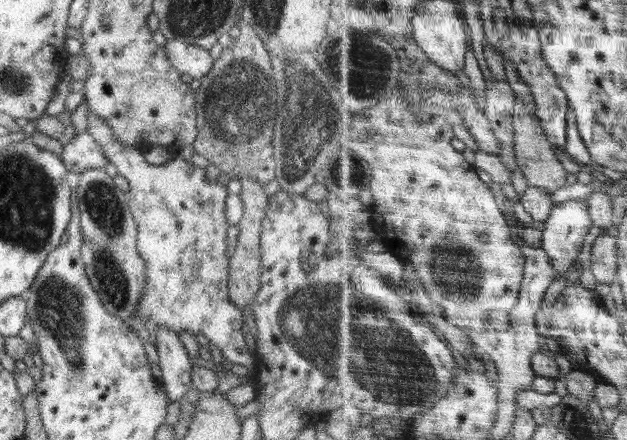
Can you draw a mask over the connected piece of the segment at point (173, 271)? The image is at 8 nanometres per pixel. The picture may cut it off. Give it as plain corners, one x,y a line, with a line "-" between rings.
88,108
88,115
87,115
87,131
92,135
92,137
94,137
94,139
96,139
96,143
98,143
98,145
100,145
100,147
102,147
102,154
104,154
104,156
106,157
107,162
113,163
116,167
117,174
122,175
122,177
126,178
127,182
129,183
129,190
127,193
128,208
130,209
133,219
136,221
136,224
137,224
137,249
138,249
138,252
140,252
140,254
142,255
142,258
144,258
144,262
146,262
146,289
144,289
144,293
142,293
142,297
140,297
140,303
138,303
138,309
136,309
136,312
134,313
134,317
132,317
129,322
131,330
134,331
135,333
137,333
138,337
144,338
144,340
148,340
148,342
151,342
153,345
156,344
156,338
158,338
158,333
156,333
156,332
158,332
158,328
168,328
168,330
172,330
172,332
174,332
174,333
178,333
179,331
186,331
186,332
190,332
190,334
192,334
192,336
198,336
198,334
202,334
202,336
206,336
206,338
208,338
209,342
211,344
214,344
214,346
216,346
216,348
218,348
218,350
220,350
222,356
226,360
230,360
230,362
232,362
232,364
248,367
248,369
250,369
250,374
248,374
248,376
250,376
251,381
253,381
252,376
253,376
254,372
256,372
254,370
255,362
254,362
254,357
250,354
250,352
248,350
246,341
244,341
244,335
242,332
242,324
243,324
244,316
242,315
242,310
240,308
238,308
238,306
234,306
234,304
232,304
232,301
229,298
228,278
230,278
231,248
230,248
230,246
228,246
228,241
227,241
228,228
230,227
228,225
228,220
226,219
226,196
229,195
227,186
224,186
224,184
219,183
217,181
217,179
212,180
212,181
208,180
208,174
206,173
206,170
204,170
204,168
201,168
200,166
197,166
196,164
193,164
192,161
190,161
188,158
181,158
181,156
174,156
173,160
169,160
168,162
165,162
164,164
161,164
161,165
154,165
154,164
148,163
148,161
146,161
146,159
144,158
143,153
138,152
138,150
134,149
133,147
125,146
124,144
122,144
122,142
118,142
118,140
114,140
114,136
112,136
112,130
110,130
110,128
108,128
108,126
106,126
106,124
104,124
104,122
102,122
102,120
100,120
100,118
98,118
98,116
96,116
96,114
94,114
94,112
92,112
92,110
90,110
90,108

